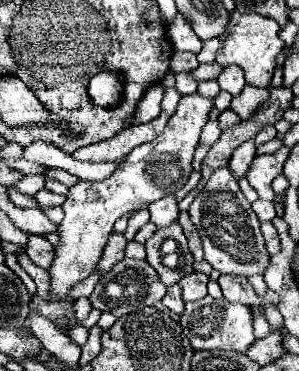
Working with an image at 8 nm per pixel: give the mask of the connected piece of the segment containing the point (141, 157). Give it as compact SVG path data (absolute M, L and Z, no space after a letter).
M198 93L184 95L178 103L176 113L170 117L162 135L152 143L138 145L128 153L124 163L104 181L84 181L80 179L70 187L70 193L62 205L64 221L60 223L58 235L62 243L56 249L56 259L48 273L52 275L54 297L62 297L72 285L80 283L94 273L94 267L102 255L102 249L112 233L112 225L122 215L132 209L140 209L162 199L168 193L176 193L188 179L192 171L192 155L200 139L200 131L208 121L208 111L212 109L212 99L200 97Z

